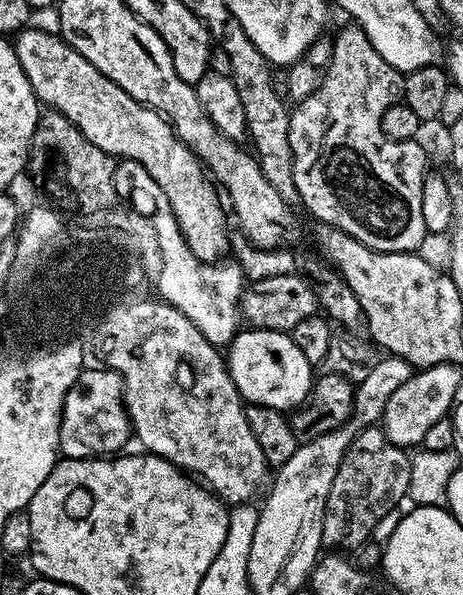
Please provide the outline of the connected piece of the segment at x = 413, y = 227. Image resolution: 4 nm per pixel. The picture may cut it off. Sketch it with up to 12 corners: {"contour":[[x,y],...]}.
{"contour":[[358,25],[290,108],[298,202],[420,250],[427,155],[379,128],[404,74]]}

